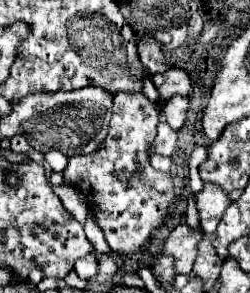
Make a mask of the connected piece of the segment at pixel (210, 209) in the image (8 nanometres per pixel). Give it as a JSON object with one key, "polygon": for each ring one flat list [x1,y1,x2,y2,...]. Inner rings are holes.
{"polygon":[[205,184,203,192,195,194,195,198,197,198,201,228,205,234,213,234,231,200,217,184]]}

